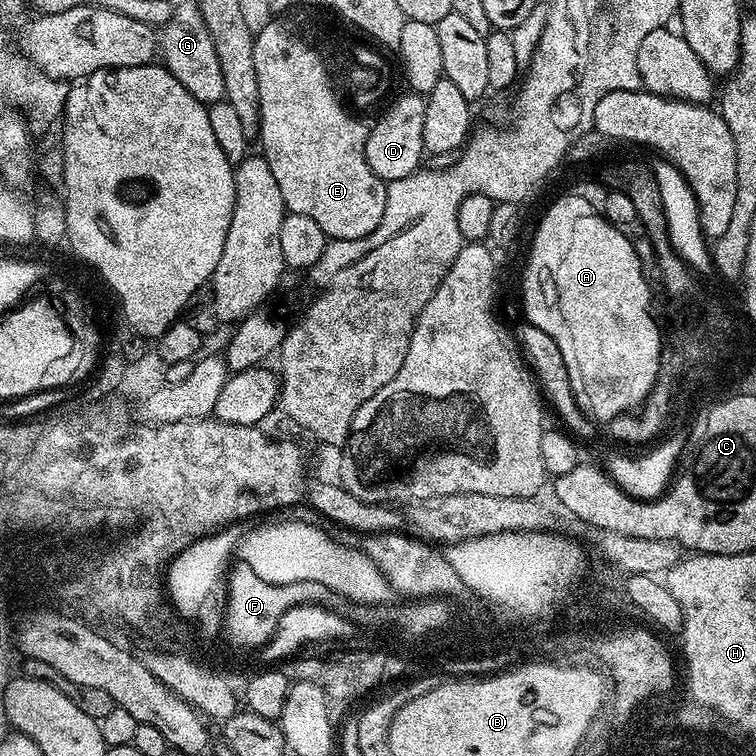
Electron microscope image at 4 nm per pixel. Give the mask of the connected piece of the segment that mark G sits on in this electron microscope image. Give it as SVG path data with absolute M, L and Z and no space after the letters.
M177 3L173 7L169 21L169 27L165 32L165 51L158 54L164 67L198 98L206 106L216 104L224 99L224 79L222 78L222 66L218 66L218 54L214 54L214 42L210 38L210 30L206 30L206 22L200 13L199 3Z

